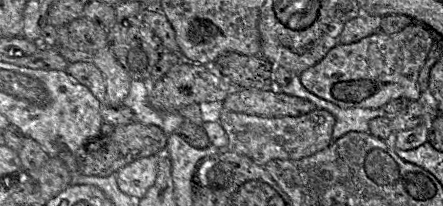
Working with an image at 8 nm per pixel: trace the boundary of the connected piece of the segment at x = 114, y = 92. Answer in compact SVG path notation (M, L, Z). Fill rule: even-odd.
M108 46L99 50L92 62L102 72L106 83L106 102L121 105L130 91L132 78L116 60Z

